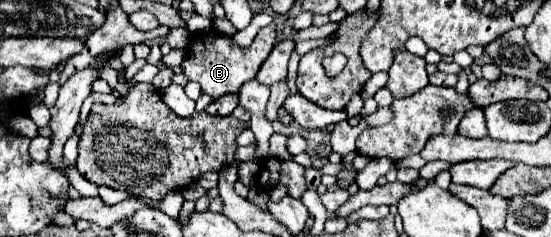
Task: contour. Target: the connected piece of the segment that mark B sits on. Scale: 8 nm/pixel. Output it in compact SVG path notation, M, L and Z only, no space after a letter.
M274 24L262 28L256 34L254 42L246 48L234 46L228 36L222 36L216 32L202 32L190 40L188 56L182 62L182 70L188 80L194 80L202 86L204 94L210 94L212 98L220 98L224 94L238 92L244 82L256 78L262 62L268 58L274 44L276 44L276 26Z

